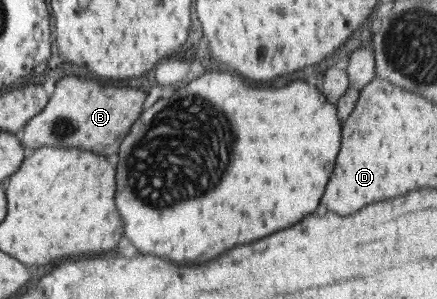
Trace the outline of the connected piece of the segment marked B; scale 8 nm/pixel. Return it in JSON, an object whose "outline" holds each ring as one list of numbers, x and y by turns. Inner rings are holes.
{"outline":[[64,77,56,83,56,91,45,108,23,127,21,144,28,152,48,145,76,147,94,151,98,155,112,155,118,151,120,141,124,135,128,135,132,123,142,113,144,99,146,93,140,89,102,87,94,81,80,81,78,77,72,81,72,77]]}

